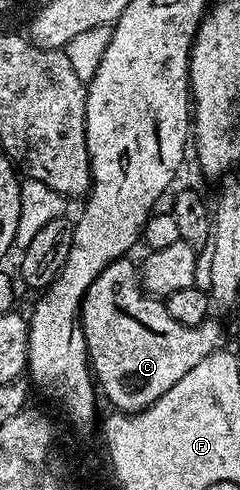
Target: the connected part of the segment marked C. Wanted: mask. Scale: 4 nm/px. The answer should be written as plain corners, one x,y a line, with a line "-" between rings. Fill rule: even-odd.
131,258
114,260
89,286
83,295
83,333
87,343
87,359
91,361
91,370
98,387
107,395
112,409
120,412
143,412
165,390
173,390
197,362
209,358
209,354
220,351
223,344
223,328
215,318
202,320
197,326
181,326
173,314
169,314
166,303
143,288
140,269

